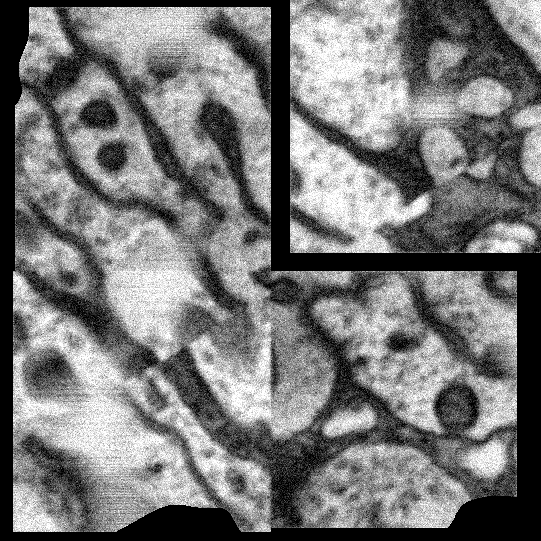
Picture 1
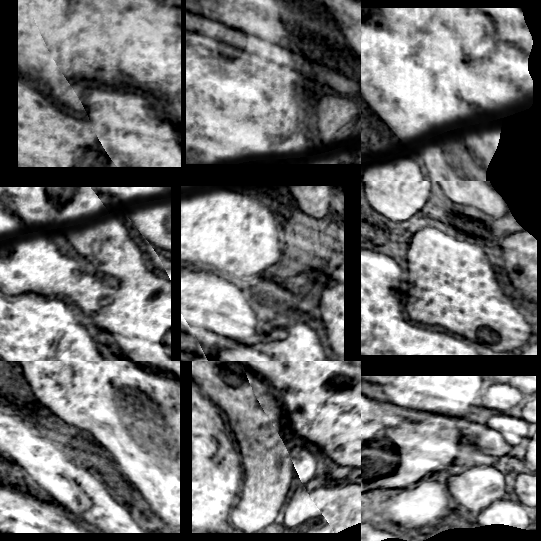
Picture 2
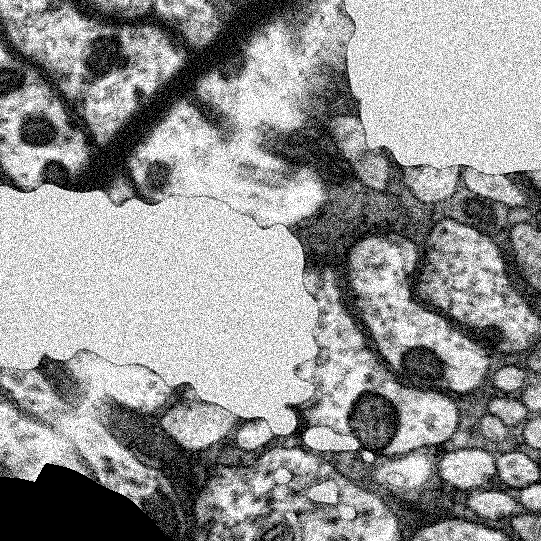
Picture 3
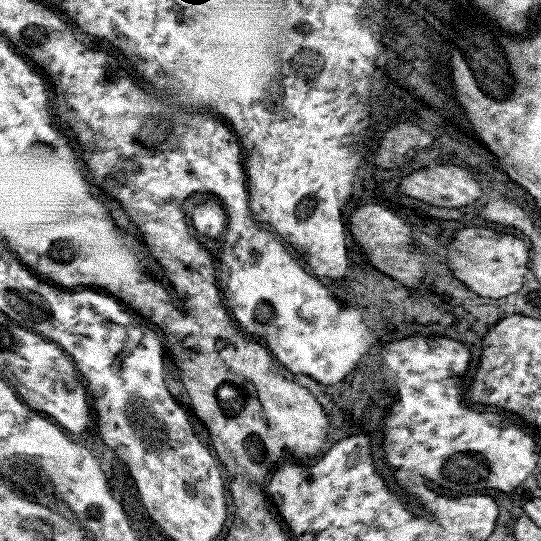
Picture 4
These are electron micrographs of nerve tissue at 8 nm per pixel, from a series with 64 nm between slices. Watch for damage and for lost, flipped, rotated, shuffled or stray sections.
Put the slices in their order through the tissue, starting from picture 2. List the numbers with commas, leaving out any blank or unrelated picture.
2, 1, 3, 4

